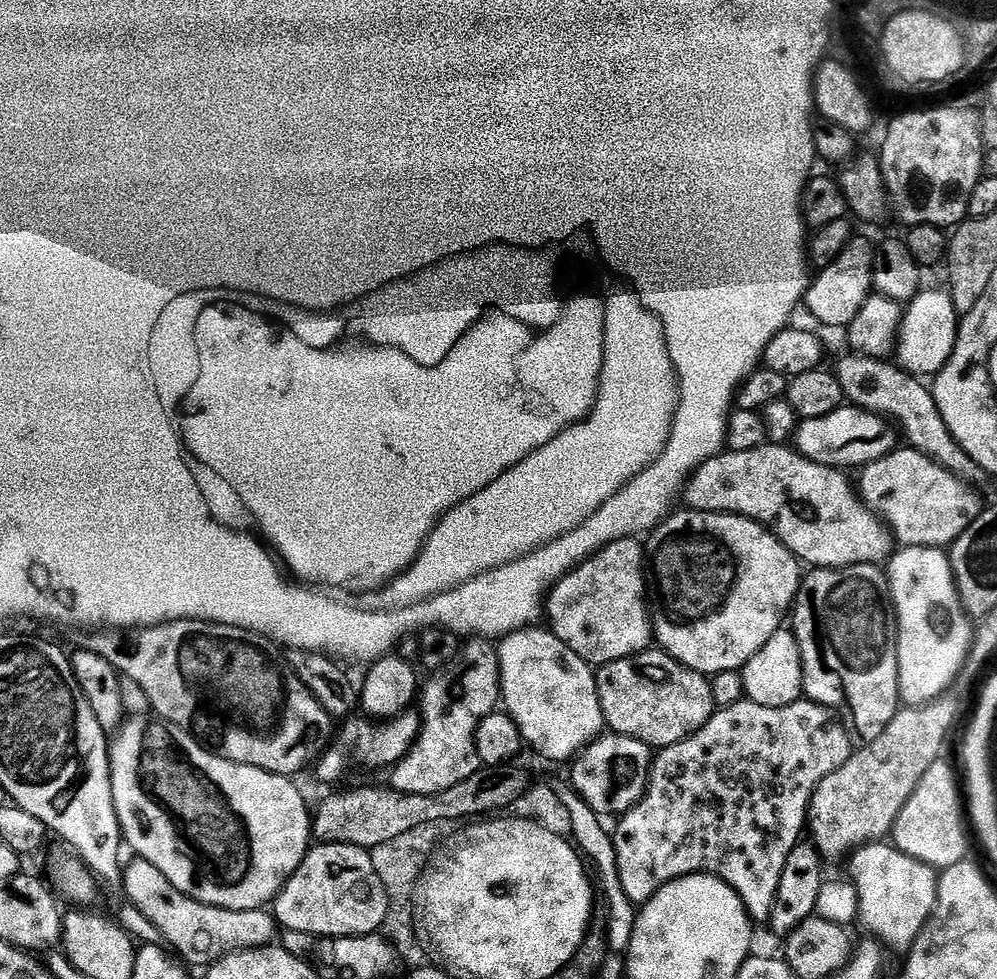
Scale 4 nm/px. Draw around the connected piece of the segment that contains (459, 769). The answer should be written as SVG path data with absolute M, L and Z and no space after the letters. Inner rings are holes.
M484 638L465 643L462 648L464 669L445 684L432 684L425 692L423 689L418 704L423 720L420 735L403 760L391 769L390 784L395 791L423 796L442 794L450 790L450 786L458 786L458 782L466 782L470 774L480 771L482 765L476 749L476 731L486 717L497 711L502 700L500 653L488 644L491 643Z

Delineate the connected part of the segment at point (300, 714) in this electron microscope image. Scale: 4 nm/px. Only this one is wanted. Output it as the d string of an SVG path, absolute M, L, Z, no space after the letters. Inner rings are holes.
M176 620L173 624L145 629L137 636L140 637L129 648L116 648L113 652L111 642L106 640L98 646L99 653L111 659L117 672L134 679L146 690L152 712L160 715L157 717L163 723L189 732L217 756L279 776L296 778L303 768L311 769L333 743L333 718L301 682L293 665L288 660L280 660L277 645L265 635L201 620Z

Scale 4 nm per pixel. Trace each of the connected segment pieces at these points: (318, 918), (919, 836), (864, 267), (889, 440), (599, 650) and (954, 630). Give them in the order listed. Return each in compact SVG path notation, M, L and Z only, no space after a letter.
M317 843L315 846L309 847L308 855L304 857L303 862L298 866L298 870L284 884L279 896L274 901L274 915L281 929L289 932L306 932L309 936L317 938L339 938L341 936L370 936L379 933L384 926L384 919L388 913L388 895L386 894L386 886L382 886L382 878L378 874L378 870L374 870L374 862L372 861L371 851L359 848L356 844L322 844Z
M936 760L934 766L922 774L918 790L910 794L910 802L906 802L890 833L898 851L937 870L961 863L968 852L968 832L964 829L966 812L963 807L960 809L960 788L956 785L956 772L946 760Z
M857 235L852 239L840 257L830 267L823 269L817 280L815 277L811 281L806 293L806 308L808 304L813 318L828 328L847 329L854 318L858 318L858 310L862 310L868 297L873 295L877 259L877 249L872 249L872 244L866 237Z
M846 404L834 411L834 413L827 415L826 418L803 421L799 428L797 428L794 444L797 451L810 461L818 462L819 465L825 465L827 468L849 470L848 468L864 468L867 464L876 462L882 457L891 454L898 444L896 436L898 440L895 427L885 417L879 416L874 412L868 412L863 408Z
M629 538L627 540L619 540L614 544L609 544L603 552L587 559L578 568L573 568L567 576L563 577L557 583L556 587L548 593L546 597L546 620L549 620L550 631L562 642L566 642L566 646L570 646L570 650L574 650L574 654L578 654L586 663L593 666L603 666L613 664L616 660L626 660L629 656L639 656L641 652L649 651L650 645L654 640L654 620L650 615L650 600L644 597L644 548L639 544L639 539Z
M901 547L887 561L886 575L896 610L900 699L908 706L931 704L947 693L944 691L959 678L960 671L965 671L974 639L973 621L964 611L947 551Z

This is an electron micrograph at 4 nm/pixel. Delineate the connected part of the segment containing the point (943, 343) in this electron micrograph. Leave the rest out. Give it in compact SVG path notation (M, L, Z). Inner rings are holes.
M921 291L907 305L904 323L900 326L898 341L898 363L905 372L921 378L935 377L948 364L956 345L958 315L947 291Z

